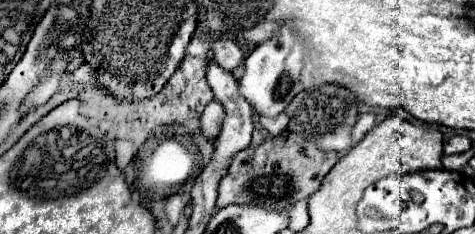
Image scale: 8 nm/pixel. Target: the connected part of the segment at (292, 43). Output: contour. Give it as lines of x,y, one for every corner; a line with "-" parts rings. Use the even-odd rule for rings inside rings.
286,26
280,28
278,36
274,36
272,40
256,46
256,50
244,60
244,76
238,80
238,88
258,116
268,116
268,118
278,116
280,112
286,110
292,98
302,90
302,84
298,80
302,70
302,60
304,60
304,46
298,38
292,36
292,30
288,30
-
284,76
290,78
292,86
288,94
278,94
278,84
280,84
280,78

